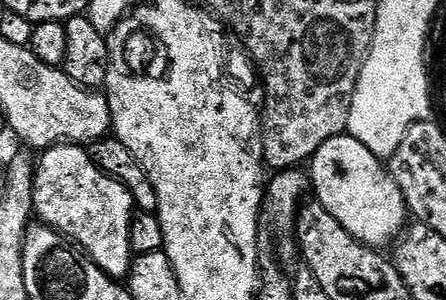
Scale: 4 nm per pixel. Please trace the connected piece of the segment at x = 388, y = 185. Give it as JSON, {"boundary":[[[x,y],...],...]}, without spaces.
{"boundary":[[[347,132],[339,134],[316,150],[310,159],[311,166],[310,186],[315,201],[361,244],[384,248],[403,231],[409,212],[402,192],[388,173],[387,165],[376,158],[366,144],[354,140]]]}

